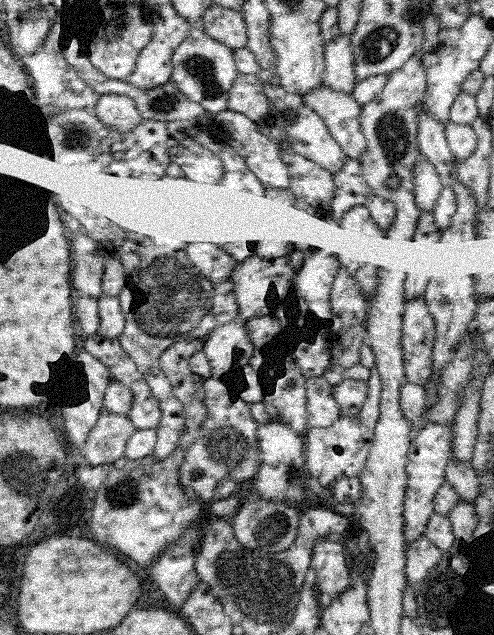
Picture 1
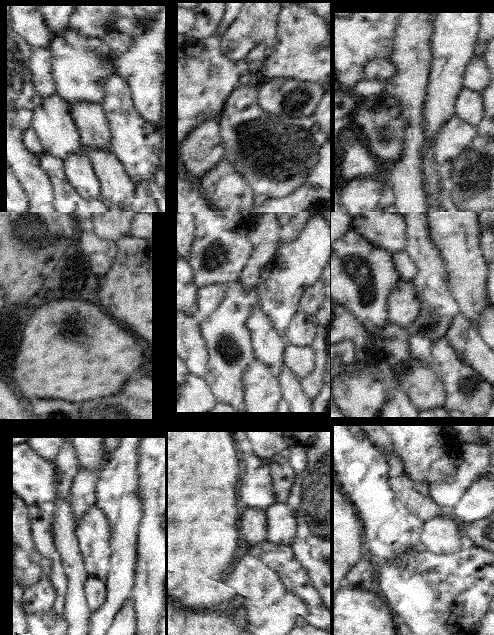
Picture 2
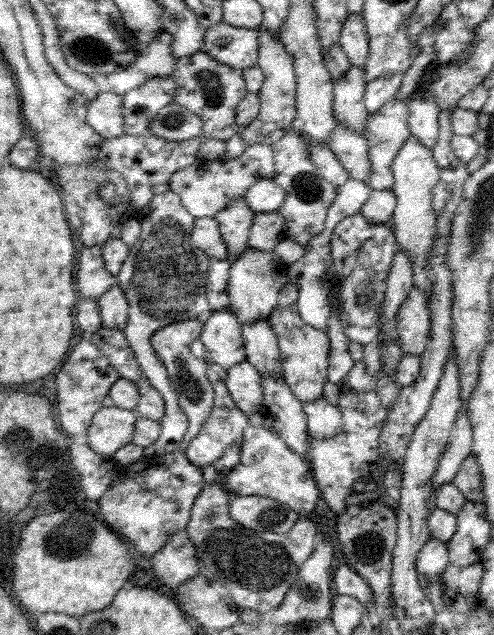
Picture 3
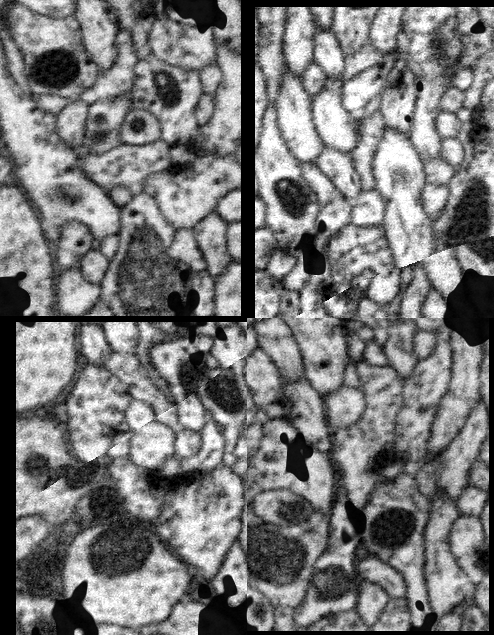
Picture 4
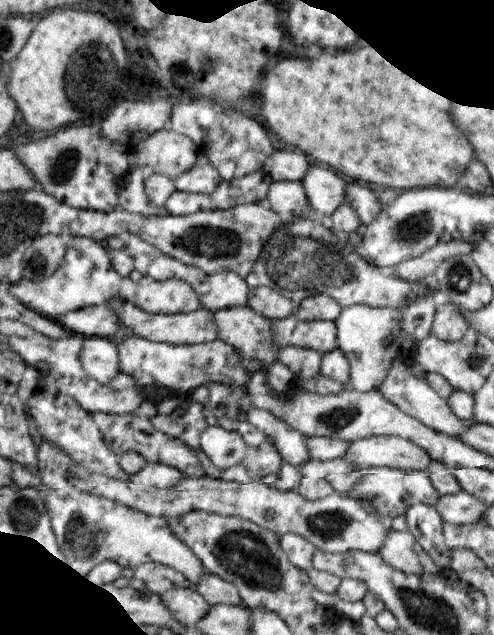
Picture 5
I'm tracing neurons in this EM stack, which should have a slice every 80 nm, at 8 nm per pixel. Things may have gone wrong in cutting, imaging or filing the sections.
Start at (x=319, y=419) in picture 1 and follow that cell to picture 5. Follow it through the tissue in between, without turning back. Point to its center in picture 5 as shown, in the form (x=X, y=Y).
(x=98, y=357)

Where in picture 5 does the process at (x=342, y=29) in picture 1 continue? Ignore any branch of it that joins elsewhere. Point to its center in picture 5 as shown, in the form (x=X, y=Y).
(x=462, y=509)

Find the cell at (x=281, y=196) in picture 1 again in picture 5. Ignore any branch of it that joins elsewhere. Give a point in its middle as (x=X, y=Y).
(x=304, y=363)

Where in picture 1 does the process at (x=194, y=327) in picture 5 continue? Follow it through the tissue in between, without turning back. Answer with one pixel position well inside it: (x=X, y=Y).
(x=265, y=330)

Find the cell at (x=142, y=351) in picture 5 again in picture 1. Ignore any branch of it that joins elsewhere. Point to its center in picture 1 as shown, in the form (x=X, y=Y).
(x=313, y=354)

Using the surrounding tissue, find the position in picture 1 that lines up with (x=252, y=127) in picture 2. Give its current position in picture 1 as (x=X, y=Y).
(x=229, y=559)

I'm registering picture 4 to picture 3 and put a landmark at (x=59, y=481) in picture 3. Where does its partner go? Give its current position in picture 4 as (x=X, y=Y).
(x=103, y=495)

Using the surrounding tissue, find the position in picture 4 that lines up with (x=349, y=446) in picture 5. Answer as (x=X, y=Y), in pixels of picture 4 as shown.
(x=311, y=173)

